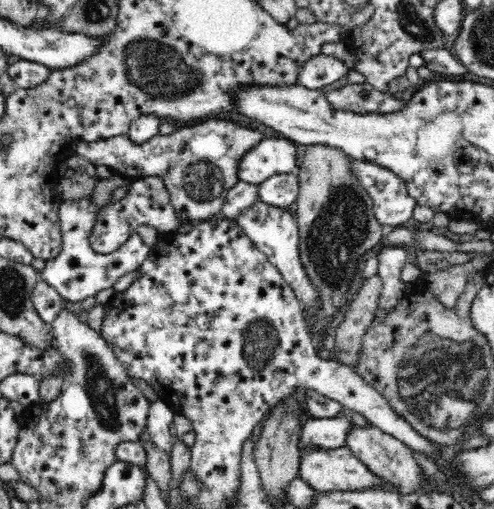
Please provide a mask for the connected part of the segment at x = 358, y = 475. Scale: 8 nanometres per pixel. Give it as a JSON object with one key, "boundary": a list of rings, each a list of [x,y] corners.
{"boundary":[[[299,441],[299,470],[296,477],[317,491],[347,491],[363,489],[363,487],[382,487],[393,490],[389,482],[384,482],[373,474],[367,466],[348,448],[347,445],[335,449],[321,449],[320,447],[302,447]]]}

